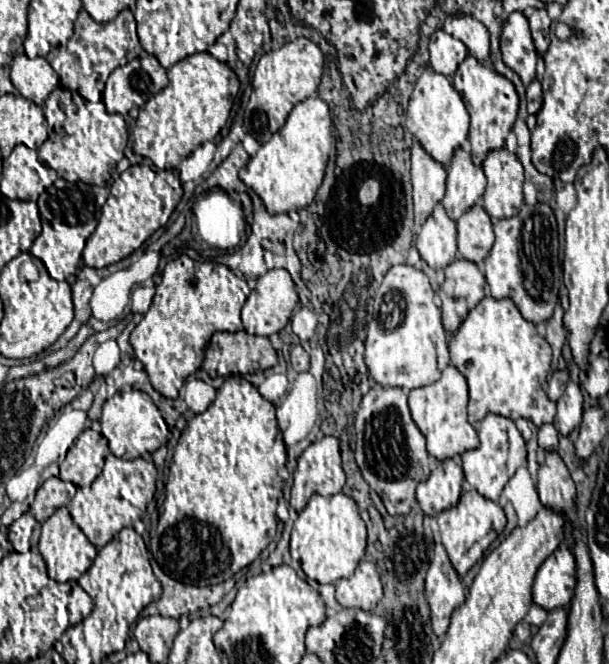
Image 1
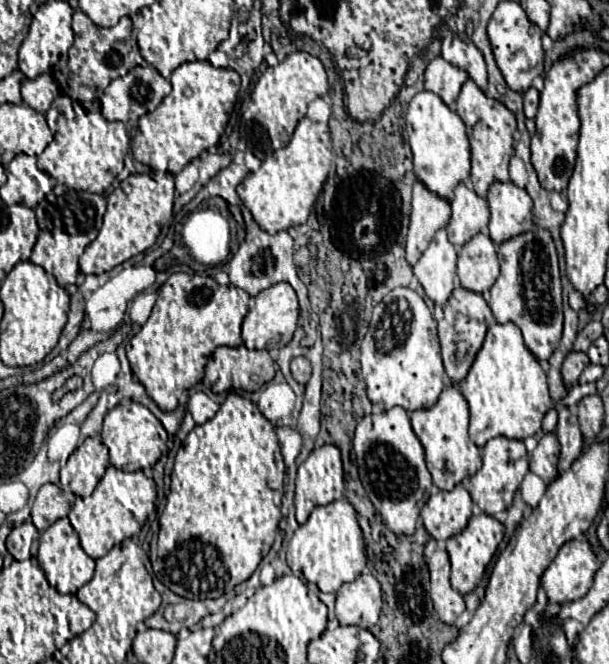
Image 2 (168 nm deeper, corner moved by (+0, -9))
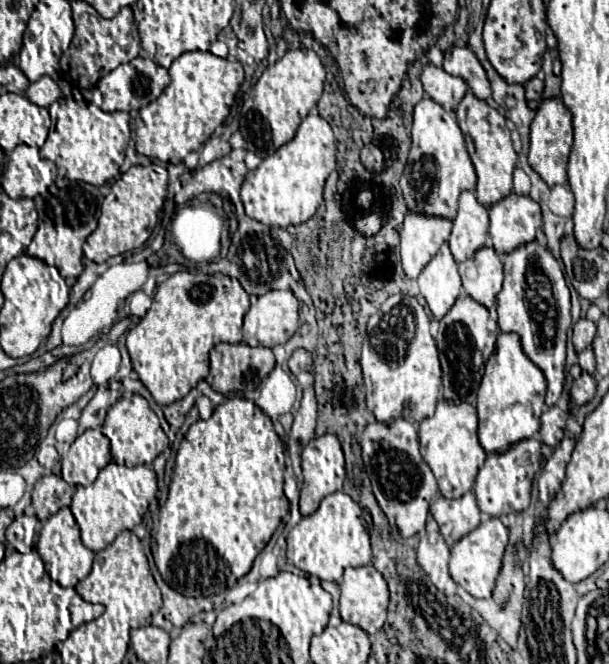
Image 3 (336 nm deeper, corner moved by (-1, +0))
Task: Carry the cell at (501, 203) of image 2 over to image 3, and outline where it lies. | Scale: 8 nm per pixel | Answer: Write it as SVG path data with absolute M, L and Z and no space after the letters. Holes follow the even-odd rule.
M512 191L490 207L488 233L498 255L532 241L540 225L540 205L528 195L518 195Z

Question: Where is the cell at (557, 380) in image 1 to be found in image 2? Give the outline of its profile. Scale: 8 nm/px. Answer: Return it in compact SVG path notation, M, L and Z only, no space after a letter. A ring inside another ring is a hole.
M569 352L563 362L563 378L567 386L573 386L581 376L583 368L589 366L589 358L585 352Z

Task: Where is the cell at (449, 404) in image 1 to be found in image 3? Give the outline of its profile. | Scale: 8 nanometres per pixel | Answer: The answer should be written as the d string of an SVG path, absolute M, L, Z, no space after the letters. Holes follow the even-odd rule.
M446 397L438 401L436 413L432 417L424 417L418 423L422 457L434 473L440 493L448 499L462 497L466 491L472 489L474 477L486 459L486 453L478 443L476 427L478 427L478 419L474 405L466 401L452 401Z

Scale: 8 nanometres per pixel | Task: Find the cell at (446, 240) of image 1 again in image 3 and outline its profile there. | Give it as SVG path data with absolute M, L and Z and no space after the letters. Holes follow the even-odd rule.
M444 243L440 247L440 253L436 253L436 257L432 257L432 261L422 269L418 285L432 315L436 319L442 319L458 299L462 287L458 265L448 243Z

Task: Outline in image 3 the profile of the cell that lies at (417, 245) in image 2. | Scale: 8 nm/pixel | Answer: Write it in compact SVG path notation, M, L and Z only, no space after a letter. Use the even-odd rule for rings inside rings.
M406 213L400 239L402 239L402 267L408 277L416 279L422 267L438 253L440 245L448 239L452 221L446 217L428 217L426 213Z

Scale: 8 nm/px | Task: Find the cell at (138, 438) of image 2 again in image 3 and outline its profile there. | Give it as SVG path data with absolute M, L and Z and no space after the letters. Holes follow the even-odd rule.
M132 395L130 399L124 399L124 397L118 399L108 409L102 433L110 439L112 460L126 467L150 465L168 447L168 437L160 427L158 415L150 409L148 401L140 395Z

